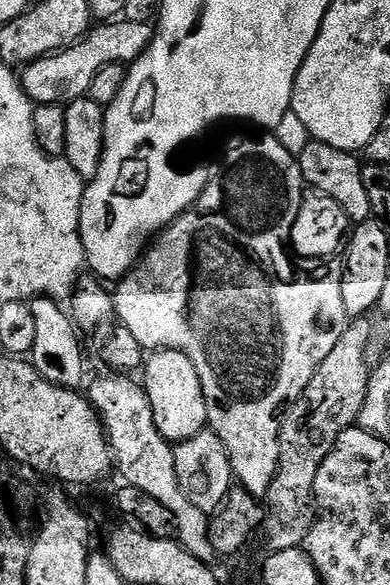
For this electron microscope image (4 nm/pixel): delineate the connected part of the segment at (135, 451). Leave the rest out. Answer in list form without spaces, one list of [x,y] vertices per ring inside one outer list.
[[[106,373],[103,379],[89,384],[88,398],[102,419],[102,428],[106,430],[106,438],[110,440],[110,453],[114,456],[114,467],[126,480],[125,486],[144,489],[148,497],[156,497],[168,513],[174,518],[176,538],[192,557],[202,563],[213,564],[215,551],[209,540],[209,522],[207,512],[196,509],[188,497],[184,497],[184,489],[180,489],[180,481],[176,481],[176,461],[174,448],[156,429],[156,421],[152,417],[152,405],[146,396],[146,388],[137,378],[126,373]]]

